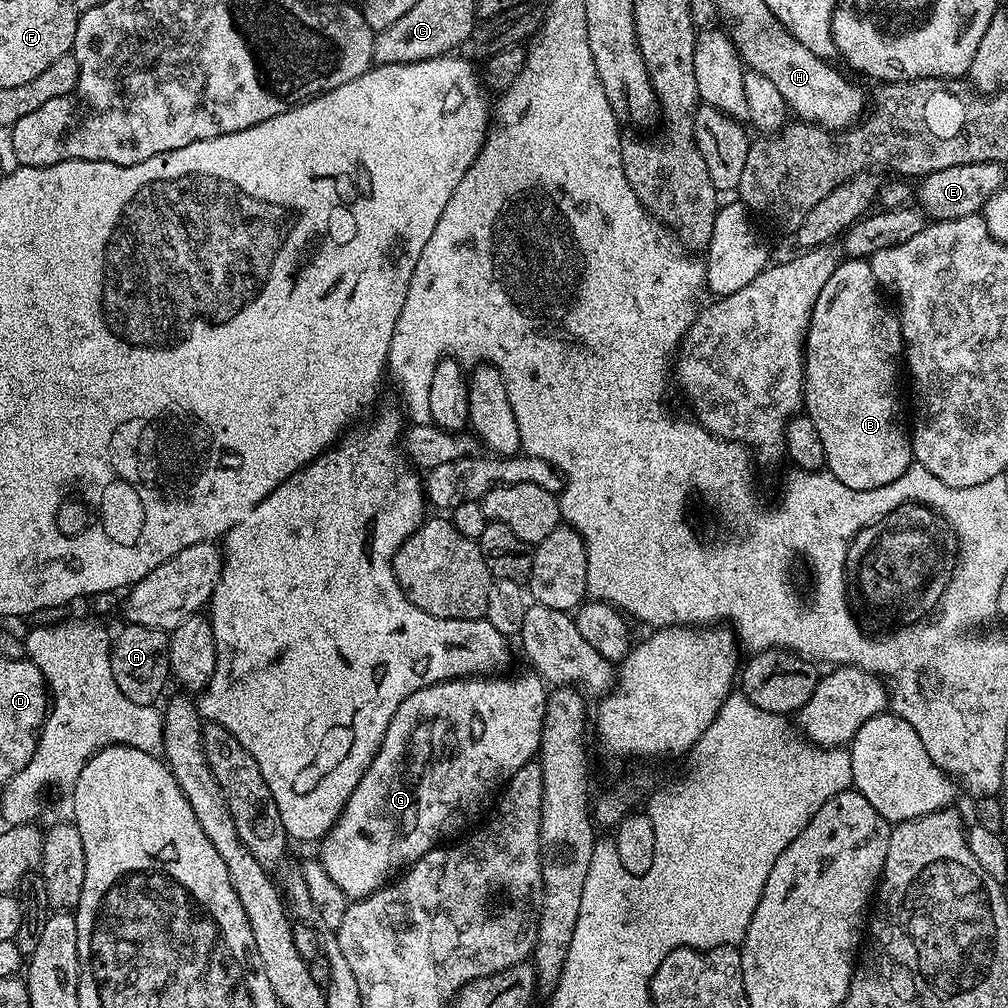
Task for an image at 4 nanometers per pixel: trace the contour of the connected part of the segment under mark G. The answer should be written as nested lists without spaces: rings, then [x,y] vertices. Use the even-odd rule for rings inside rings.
[[[481,674],[463,680],[447,680],[441,684],[426,686],[422,690],[410,694],[410,698],[406,698],[406,702],[402,702],[402,706],[398,706],[394,718],[390,718],[390,726],[382,738],[376,757],[370,762],[366,774],[362,774],[362,782],[358,782],[358,786],[354,786],[354,794],[350,794],[342,814],[318,844],[320,865],[326,870],[326,874],[330,874],[330,878],[334,878],[334,883],[344,891],[345,896],[359,898],[368,896],[371,892],[377,892],[378,889],[384,887],[389,877],[407,869],[418,858],[422,858],[429,850],[437,847],[443,841],[440,840],[443,836],[458,831],[463,824],[474,823],[484,811],[486,811],[485,813],[489,811],[494,797],[503,789],[506,781],[515,772],[522,770],[522,766],[533,763],[537,759],[549,689],[546,687],[544,680],[536,674],[516,676],[513,680],[500,679],[504,678],[496,674]]]

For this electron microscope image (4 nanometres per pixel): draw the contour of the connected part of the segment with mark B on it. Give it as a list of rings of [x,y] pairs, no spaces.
[[[848,258],[836,265],[834,274],[822,286],[822,294],[814,302],[812,317],[808,323],[808,333],[804,339],[804,406],[803,411],[814,422],[814,430],[818,430],[818,438],[822,438],[822,450],[827,471],[831,472],[842,486],[850,486],[850,490],[874,490],[894,482],[894,478],[902,478],[902,474],[914,463],[912,441],[906,431],[906,424],[900,421],[900,408],[896,405],[896,360],[901,359],[904,339],[900,329],[900,317],[884,305],[885,297],[878,287],[871,263],[864,258]]]

